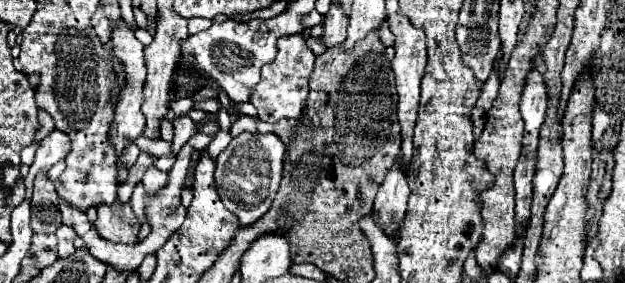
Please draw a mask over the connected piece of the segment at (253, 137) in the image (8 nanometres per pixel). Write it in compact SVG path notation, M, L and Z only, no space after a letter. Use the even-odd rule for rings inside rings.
M240 134L220 152L214 172L216 188L224 206L238 216L242 226L256 222L268 212L282 180L284 154L286 148L276 134Z

